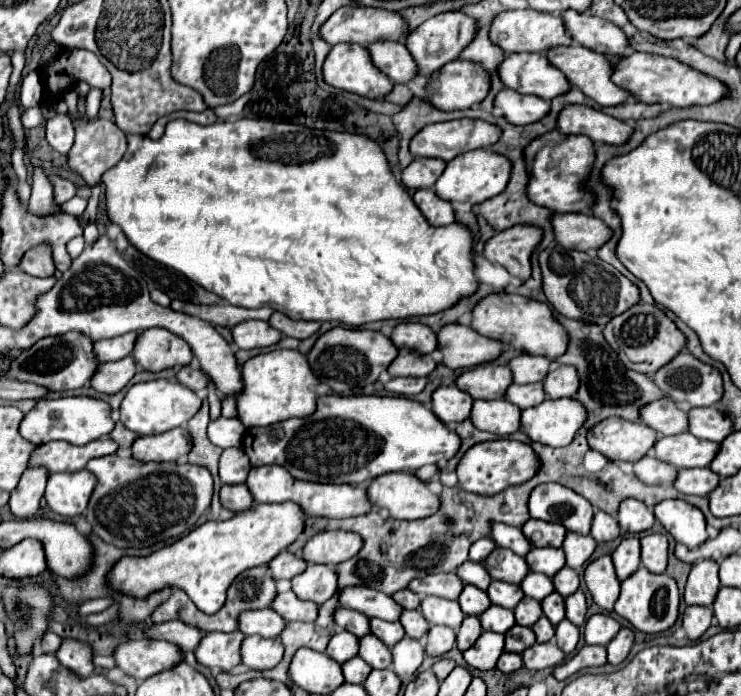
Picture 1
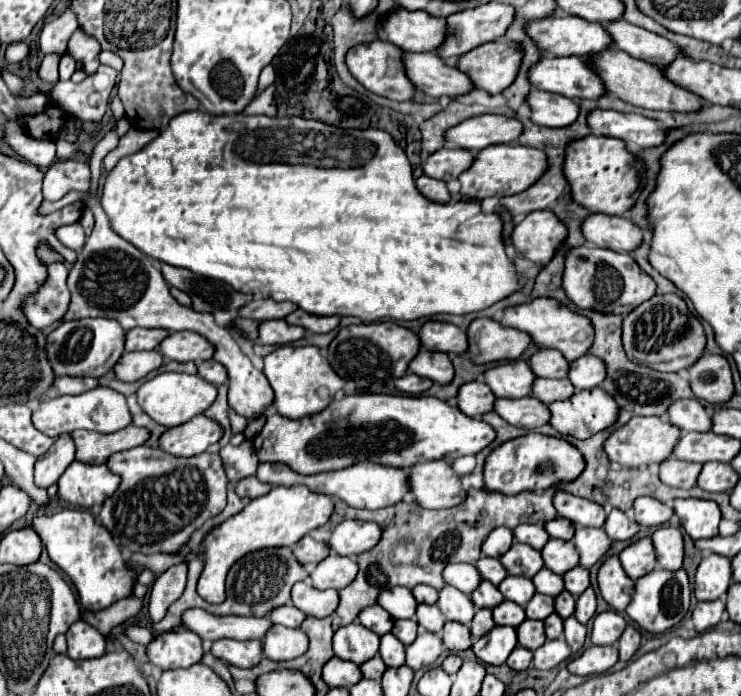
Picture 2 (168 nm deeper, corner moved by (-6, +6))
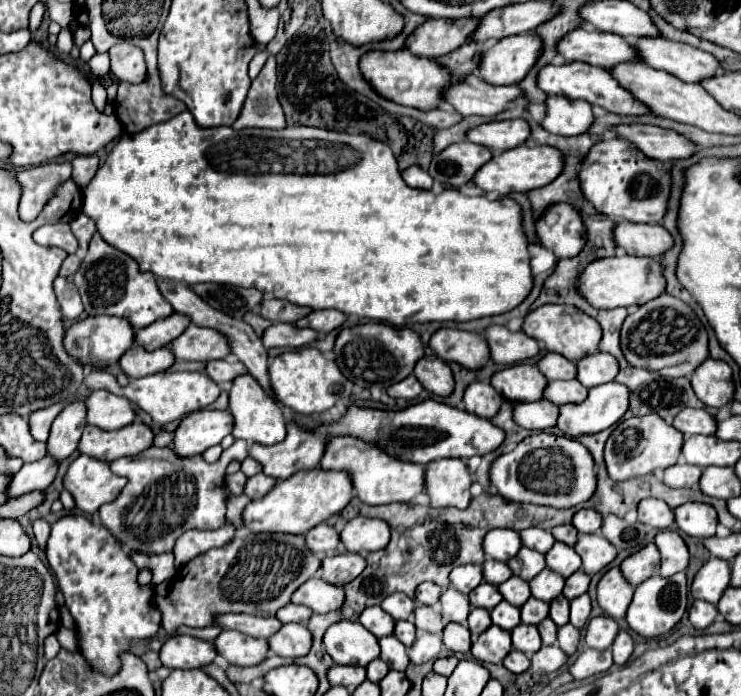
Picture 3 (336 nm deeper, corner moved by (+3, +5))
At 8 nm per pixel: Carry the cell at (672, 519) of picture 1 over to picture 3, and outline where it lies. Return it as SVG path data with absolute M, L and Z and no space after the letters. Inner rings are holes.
M684 503L674 509L676 513L676 525L692 535L692 537L712 537L716 535L716 525L718 525L718 515L712 505L706 503Z

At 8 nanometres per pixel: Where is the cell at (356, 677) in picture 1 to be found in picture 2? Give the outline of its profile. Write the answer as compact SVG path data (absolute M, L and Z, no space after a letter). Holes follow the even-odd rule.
M373 656L369 662L361 664L359 668L361 668L363 678L373 678L373 680L379 680L379 678L383 676L383 672L385 672L385 668L387 668L387 666L383 664L383 660L381 660L379 656Z

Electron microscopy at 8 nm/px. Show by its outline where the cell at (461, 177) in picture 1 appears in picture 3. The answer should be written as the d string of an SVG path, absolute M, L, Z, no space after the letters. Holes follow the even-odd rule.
M520 145L516 149L504 151L500 155L494 155L492 161L488 161L474 177L474 183L488 191L498 191L500 195L508 195L512 191L516 193L526 193L538 187L544 187L548 183L552 183L552 179L556 179L556 175L560 175L560 171L564 169L564 155L560 155L560 151L556 151L556 147L548 147L548 145Z

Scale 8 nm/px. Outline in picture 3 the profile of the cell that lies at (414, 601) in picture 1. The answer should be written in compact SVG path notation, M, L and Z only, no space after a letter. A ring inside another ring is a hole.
M422 583L416 591L416 601L422 605L434 605L440 599L440 591L442 591L442 587L438 587L434 583Z

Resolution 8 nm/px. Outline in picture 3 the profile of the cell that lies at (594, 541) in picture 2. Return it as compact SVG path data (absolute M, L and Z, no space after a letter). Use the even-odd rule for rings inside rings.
M598 533L578 535L578 543L574 549L582 557L582 571L588 575L602 571L618 555L618 549L612 547L612 543L608 543L608 539Z

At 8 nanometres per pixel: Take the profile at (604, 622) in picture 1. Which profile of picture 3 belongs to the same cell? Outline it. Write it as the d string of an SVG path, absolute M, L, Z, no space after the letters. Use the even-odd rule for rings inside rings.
M594 617L586 629L586 645L592 649L608 649L618 635L618 625L610 617Z

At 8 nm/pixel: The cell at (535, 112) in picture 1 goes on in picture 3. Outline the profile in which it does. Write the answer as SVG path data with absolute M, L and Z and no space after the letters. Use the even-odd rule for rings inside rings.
M550 95L546 105L548 113L542 119L542 127L548 133L574 137L584 135L584 131L588 131L592 125L594 113L592 105L588 105L586 101L574 101L560 95Z

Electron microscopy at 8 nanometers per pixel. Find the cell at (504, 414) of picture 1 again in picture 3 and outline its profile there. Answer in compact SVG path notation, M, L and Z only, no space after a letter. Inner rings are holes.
M540 399L534 403L516 403L514 405L514 421L524 429L548 429L556 425L560 415L560 407L548 399Z

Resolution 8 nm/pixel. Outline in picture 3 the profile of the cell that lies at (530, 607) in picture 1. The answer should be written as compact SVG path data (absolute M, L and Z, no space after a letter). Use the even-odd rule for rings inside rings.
M530 597L530 599L520 607L522 623L538 625L542 619L548 617L548 611L550 611L550 605L548 605L546 601L540 601L540 599L536 599L536 597Z

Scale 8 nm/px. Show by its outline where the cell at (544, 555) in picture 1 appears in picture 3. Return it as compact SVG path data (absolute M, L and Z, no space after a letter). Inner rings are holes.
M554 543L554 547L546 553L546 565L560 573L562 577L568 577L572 573L576 573L582 567L582 559L580 555L574 551L574 547L568 547L564 543Z

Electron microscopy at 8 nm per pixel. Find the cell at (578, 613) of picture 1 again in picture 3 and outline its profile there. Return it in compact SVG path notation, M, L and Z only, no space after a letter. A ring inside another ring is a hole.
M588 593L576 597L574 601L570 601L570 623L578 629L584 627L584 623L588 621L588 615L590 615L590 597Z

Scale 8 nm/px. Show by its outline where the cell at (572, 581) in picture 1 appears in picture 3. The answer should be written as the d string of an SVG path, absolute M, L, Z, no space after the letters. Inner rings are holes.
M576 571L574 575L570 575L566 579L566 585L564 585L564 597L566 599L576 599L578 595L586 593L588 591L588 585L590 585L590 575L584 573L584 571Z

